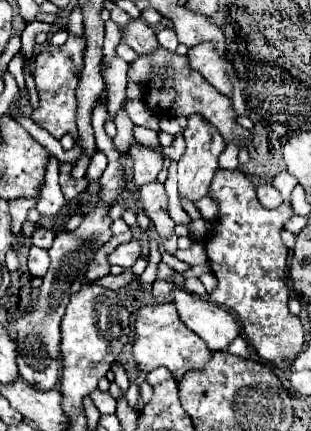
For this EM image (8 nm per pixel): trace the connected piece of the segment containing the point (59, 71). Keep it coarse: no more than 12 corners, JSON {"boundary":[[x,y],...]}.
{"boundary":[[84,38],[42,46],[34,58],[40,108],[54,138],[76,130]]}

